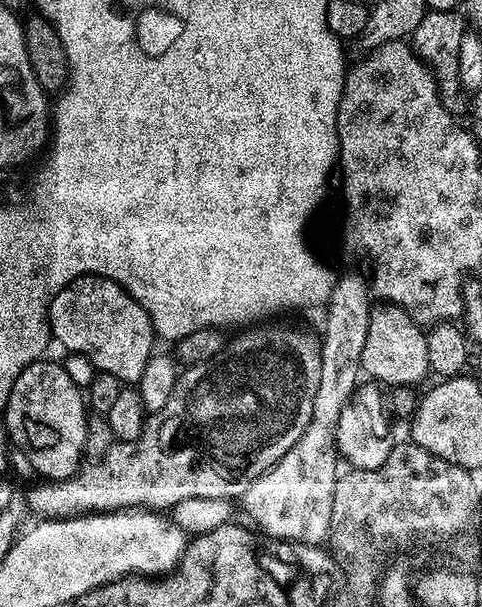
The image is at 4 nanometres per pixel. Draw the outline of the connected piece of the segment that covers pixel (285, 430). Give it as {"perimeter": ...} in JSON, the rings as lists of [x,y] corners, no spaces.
{"perimeter":[[[263,323],[258,327],[247,327],[242,331],[236,332],[239,333],[236,335],[232,341],[228,340],[226,344],[224,344],[223,348],[219,350],[217,355],[213,355],[208,361],[203,361],[199,365],[193,365],[187,368],[184,368],[182,372],[178,374],[175,389],[169,395],[169,403],[165,403],[165,407],[161,407],[161,411],[157,411],[156,413],[150,414],[144,420],[143,430],[141,431],[138,438],[135,441],[115,441],[111,444],[107,450],[101,453],[101,456],[98,459],[92,460],[92,465],[84,464],[82,468],[78,470],[74,475],[64,478],[63,481],[47,481],[46,483],[39,483],[43,485],[39,485],[36,489],[31,489],[27,493],[27,501],[31,504],[31,509],[36,513],[36,518],[39,519],[68,519],[68,518],[76,518],[80,515],[92,515],[92,514],[109,514],[109,513],[117,513],[120,511],[135,511],[142,507],[147,511],[167,511],[170,510],[171,506],[176,505],[177,503],[181,503],[181,499],[239,499],[242,498],[243,493],[246,491],[250,485],[257,480],[259,477],[266,475],[271,469],[274,469],[275,465],[279,460],[293,447],[294,444],[297,443],[299,439],[305,434],[306,427],[309,425],[309,421],[313,416],[313,399],[317,399],[317,387],[321,387],[321,341],[318,336],[315,337],[311,333],[302,333],[299,329],[286,329],[283,325],[267,325],[271,323]]]}

